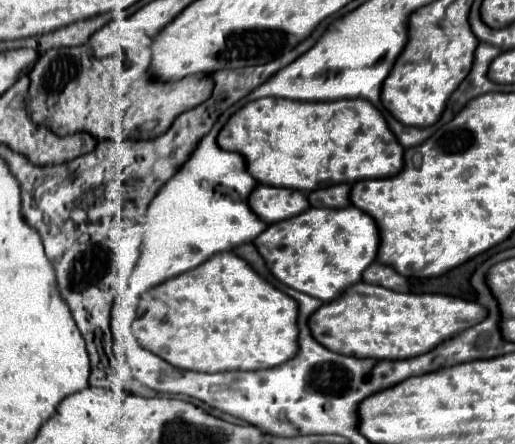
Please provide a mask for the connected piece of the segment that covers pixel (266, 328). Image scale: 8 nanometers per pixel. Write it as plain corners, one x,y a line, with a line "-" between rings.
232,251
214,255
200,267
168,279
160,287
146,293
154,303
142,309
142,315
132,323
132,331
140,345
178,369
218,373
218,371
256,371
272,369
298,353
298,307
296,301
280,289
266,283
244,259

